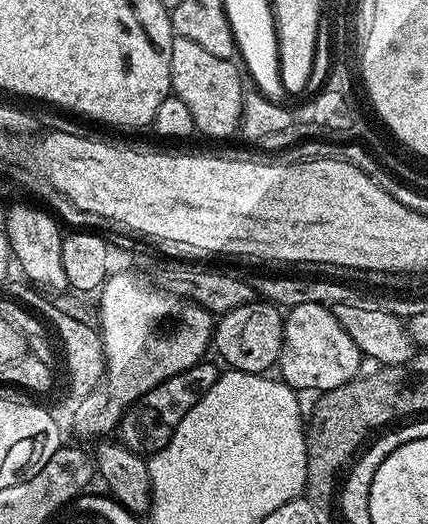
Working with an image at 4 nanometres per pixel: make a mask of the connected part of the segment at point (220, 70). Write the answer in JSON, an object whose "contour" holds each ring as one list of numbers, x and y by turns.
{"contour":[[174,37,171,44,171,90,183,104,187,104,187,109,191,111,191,116,197,125,197,134,206,134,209,138,229,138,232,134,238,133,241,124,241,109,245,103,246,91,241,90,241,74,237,71,238,63,228,58,211,56,204,48,199,48,199,44,191,44,191,40,183,40]]}

